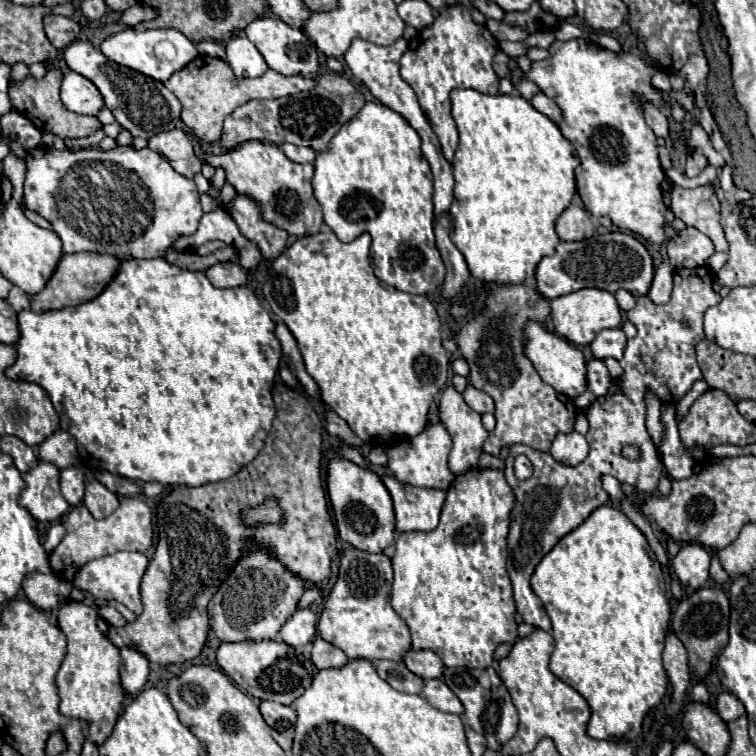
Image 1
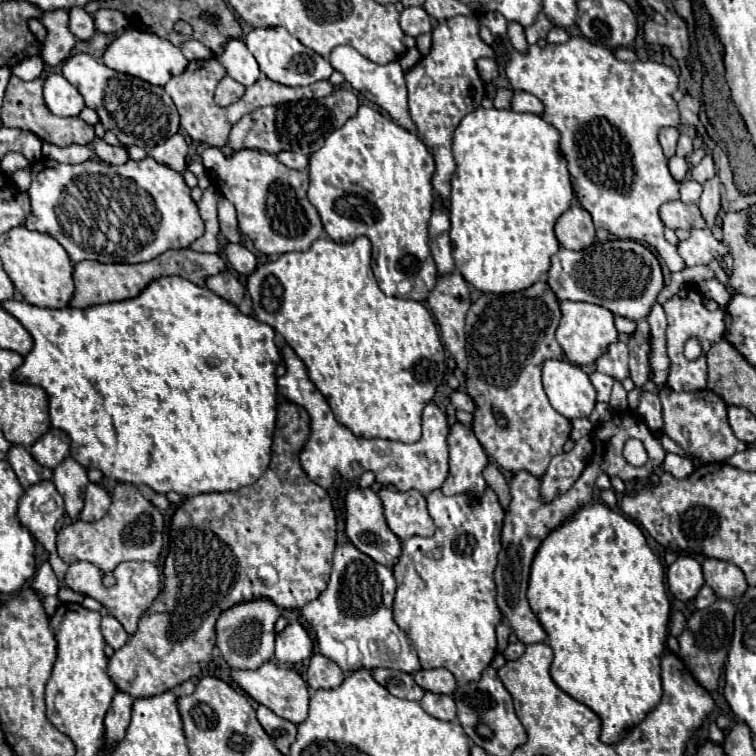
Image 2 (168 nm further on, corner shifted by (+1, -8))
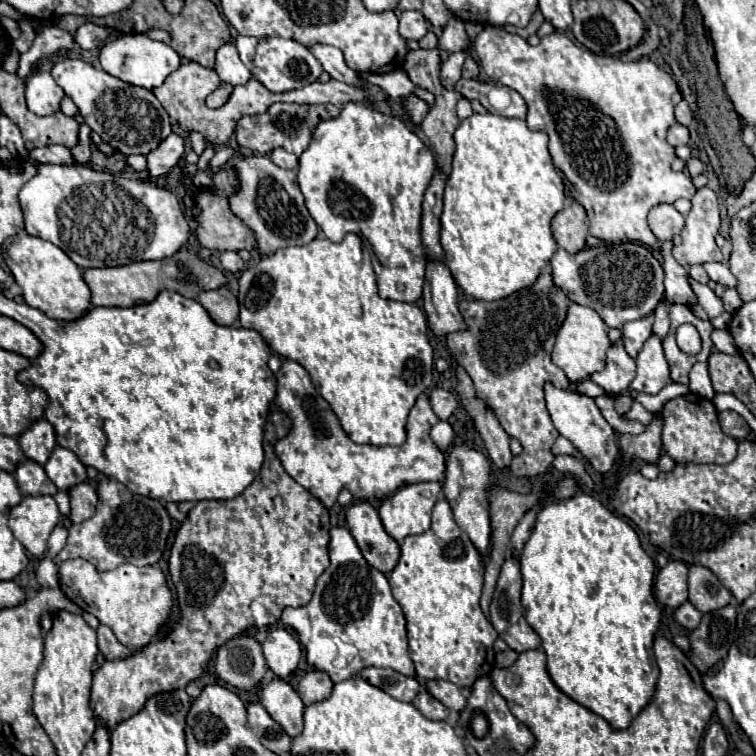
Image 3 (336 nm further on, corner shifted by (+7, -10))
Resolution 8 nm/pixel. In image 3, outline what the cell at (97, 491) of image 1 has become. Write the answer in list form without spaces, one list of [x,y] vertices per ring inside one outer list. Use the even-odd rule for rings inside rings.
[[[83,482],[83,484],[77,484],[75,488],[71,488],[69,500],[71,500],[71,522],[73,524],[83,522],[95,514],[97,492],[91,484]]]

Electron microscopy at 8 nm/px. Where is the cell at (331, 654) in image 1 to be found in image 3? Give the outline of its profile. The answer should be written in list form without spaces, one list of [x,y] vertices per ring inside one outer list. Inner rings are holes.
[[[309,670],[299,680],[299,686],[297,686],[297,692],[305,704],[313,704],[313,702],[329,698],[331,690],[333,690],[333,682],[331,682],[329,674],[321,672],[321,670]]]

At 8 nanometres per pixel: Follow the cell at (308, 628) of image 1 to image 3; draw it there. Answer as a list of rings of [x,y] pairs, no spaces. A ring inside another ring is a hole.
[[[279,626],[267,634],[263,642],[263,652],[273,674],[279,678],[285,678],[299,664],[301,644],[299,640],[295,640],[295,636],[287,628]]]

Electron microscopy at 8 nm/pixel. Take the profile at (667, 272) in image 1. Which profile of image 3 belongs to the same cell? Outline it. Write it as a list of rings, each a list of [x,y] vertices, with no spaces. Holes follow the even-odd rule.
[[[651,334],[643,350],[637,356],[637,376],[629,390],[639,390],[645,394],[657,394],[665,384],[669,384],[669,364],[665,360],[661,338]]]

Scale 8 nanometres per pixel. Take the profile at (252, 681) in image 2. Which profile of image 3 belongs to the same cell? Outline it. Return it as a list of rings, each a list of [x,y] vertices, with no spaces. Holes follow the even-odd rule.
[[[271,678],[259,684],[259,702],[269,710],[269,716],[283,726],[283,730],[293,738],[303,730],[303,700],[299,694],[281,678]]]

